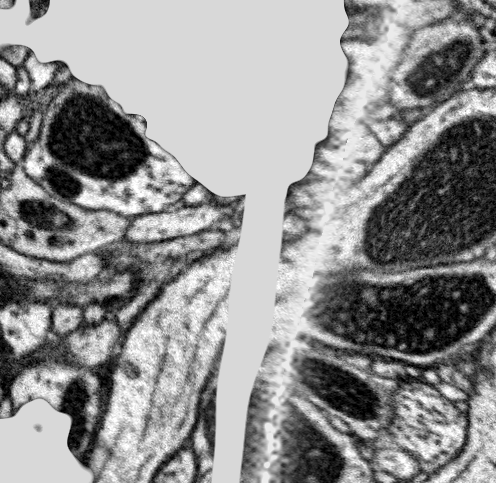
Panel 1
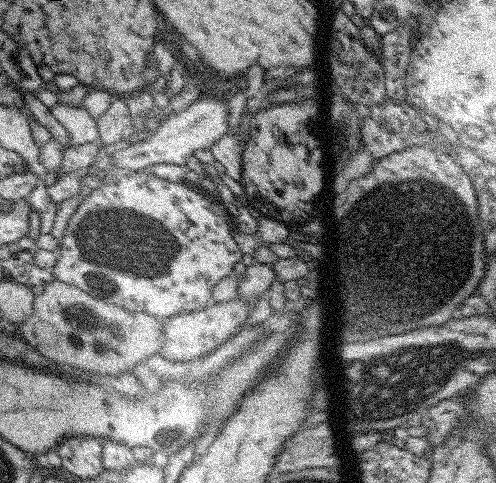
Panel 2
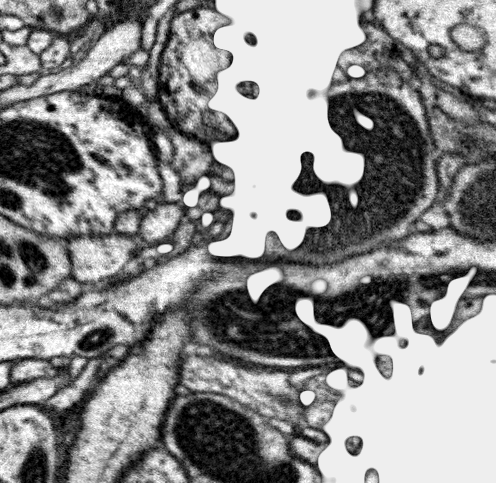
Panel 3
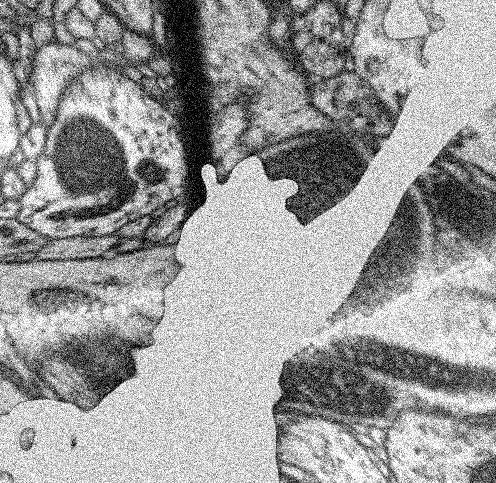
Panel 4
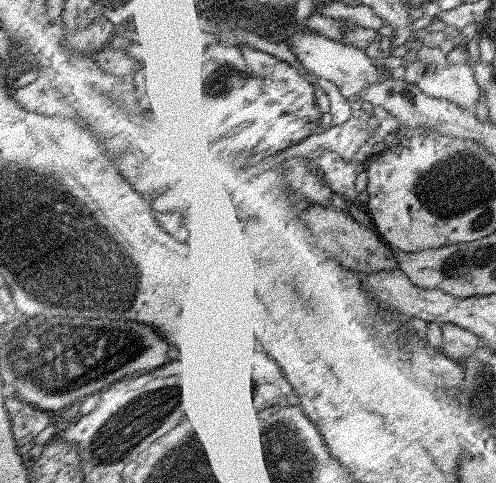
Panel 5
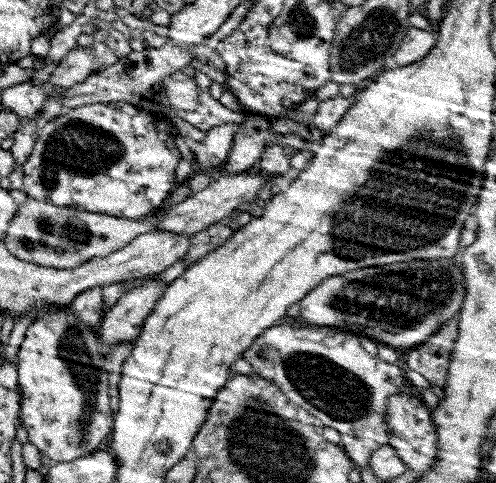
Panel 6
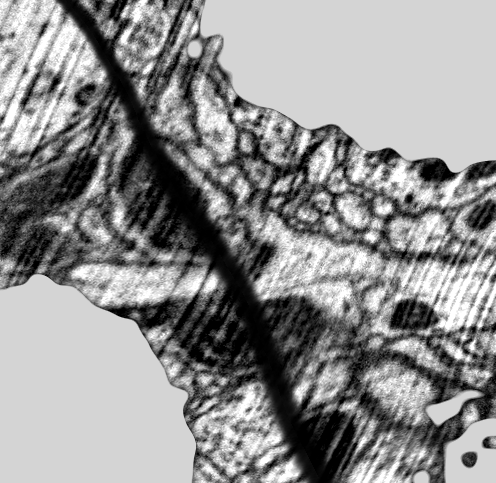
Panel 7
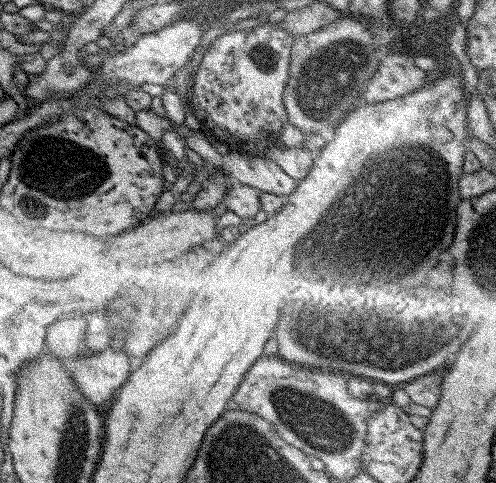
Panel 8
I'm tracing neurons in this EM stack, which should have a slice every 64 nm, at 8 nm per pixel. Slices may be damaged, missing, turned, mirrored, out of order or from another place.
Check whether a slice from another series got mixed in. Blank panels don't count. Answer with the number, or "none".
none

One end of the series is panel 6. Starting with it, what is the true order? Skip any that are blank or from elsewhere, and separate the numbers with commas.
6, 5, 8, 1, 2, 3, 7, 4

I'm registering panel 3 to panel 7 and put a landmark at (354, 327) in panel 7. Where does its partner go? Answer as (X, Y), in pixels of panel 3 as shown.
(157, 334)

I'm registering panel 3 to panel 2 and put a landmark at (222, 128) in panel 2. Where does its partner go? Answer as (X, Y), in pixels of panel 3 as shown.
(143, 38)

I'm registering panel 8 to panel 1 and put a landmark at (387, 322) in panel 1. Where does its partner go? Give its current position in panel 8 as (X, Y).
(356, 339)

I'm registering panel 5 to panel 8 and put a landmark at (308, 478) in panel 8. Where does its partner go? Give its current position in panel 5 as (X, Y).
(142, 475)

